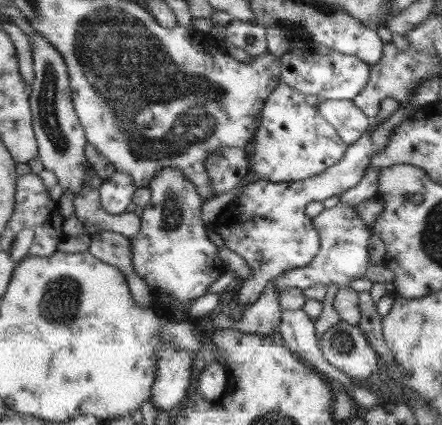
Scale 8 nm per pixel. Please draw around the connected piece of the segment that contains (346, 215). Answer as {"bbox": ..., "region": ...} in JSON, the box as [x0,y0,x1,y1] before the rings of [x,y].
{"bbox":[275,203,373,292],"region":[[[339,203],[336,207],[324,209],[312,221],[315,230],[319,234],[319,251],[309,265],[280,273],[275,279],[278,292],[281,292],[284,288],[297,288],[303,291],[308,288],[312,289],[313,286],[318,284],[326,287],[335,285],[337,288],[349,288],[349,284],[355,281],[355,279],[366,277],[366,271],[370,264],[369,254],[367,253],[367,241],[373,234],[373,227],[367,226],[359,218],[357,204],[345,205],[344,203]]]}

